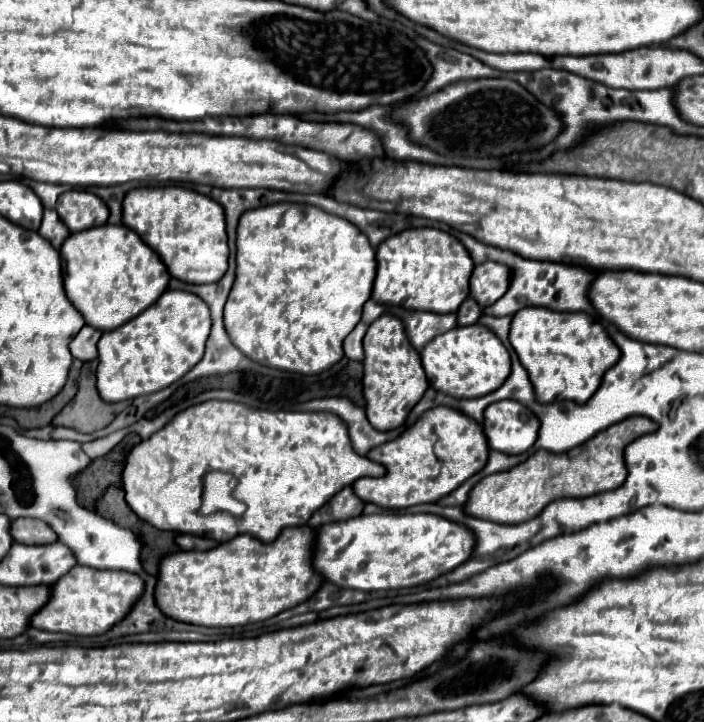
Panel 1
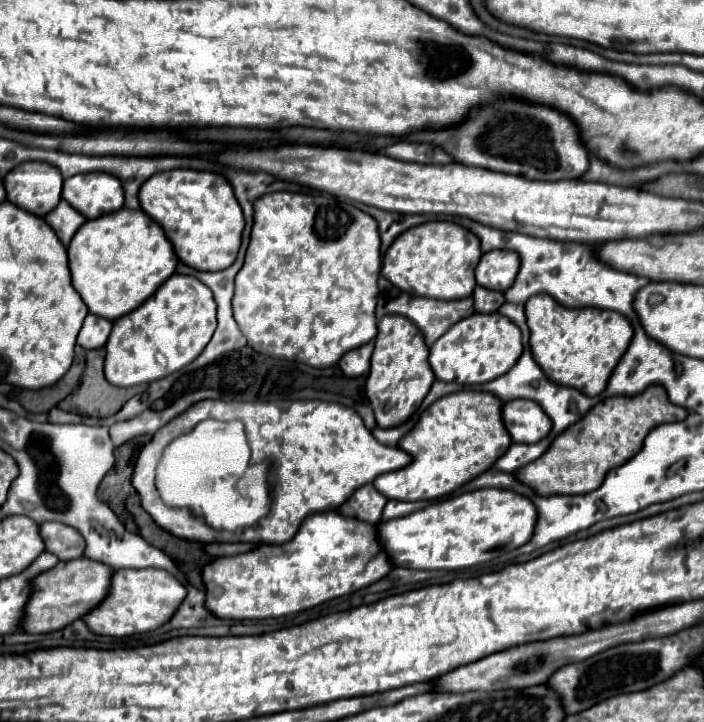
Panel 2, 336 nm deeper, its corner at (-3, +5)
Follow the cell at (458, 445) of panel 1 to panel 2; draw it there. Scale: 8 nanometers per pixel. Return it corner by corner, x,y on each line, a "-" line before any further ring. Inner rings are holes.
481,391
451,393
425,409
413,431
399,441
399,449
409,453
413,461
399,471
377,477
373,485
387,499
441,499
487,471
509,449
509,445
511,437
501,421
501,401
495,395

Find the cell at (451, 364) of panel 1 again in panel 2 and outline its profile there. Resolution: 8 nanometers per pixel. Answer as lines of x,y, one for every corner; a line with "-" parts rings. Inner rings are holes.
475,313
455,323
429,349
429,363
439,381
477,385
505,375
521,357
521,331
501,313

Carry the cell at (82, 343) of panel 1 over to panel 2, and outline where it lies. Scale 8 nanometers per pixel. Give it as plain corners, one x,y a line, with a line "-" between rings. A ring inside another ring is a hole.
87,315
79,337
77,337
77,345
83,349
99,349
107,343
107,337
111,333
111,321
97,317
97,315

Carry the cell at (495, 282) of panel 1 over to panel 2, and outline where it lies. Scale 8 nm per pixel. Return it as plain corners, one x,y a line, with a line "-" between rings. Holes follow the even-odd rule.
513,251
483,253
475,269
475,279
481,287
493,291
507,291
519,271
519,255

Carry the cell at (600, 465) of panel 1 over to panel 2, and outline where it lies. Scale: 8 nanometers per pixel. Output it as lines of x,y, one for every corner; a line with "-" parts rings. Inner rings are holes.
653,385
635,397
607,397
601,403
597,403
585,417
581,417
573,427
557,435
551,447
545,451
545,455
521,467
515,473
515,477
541,497
557,493
589,493
603,483
605,475
611,469
621,467
635,453
641,451
643,439
653,427
661,423
683,421
685,415
687,411
683,407
673,405
667,399
665,389
659,385

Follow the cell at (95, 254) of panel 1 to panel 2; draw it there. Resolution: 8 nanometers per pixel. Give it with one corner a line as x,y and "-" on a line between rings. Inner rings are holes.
125,207
85,221
69,245
71,283
75,291
89,307
89,313
109,321
131,313
149,299
175,273
177,263
173,245
159,223
143,211
129,211

